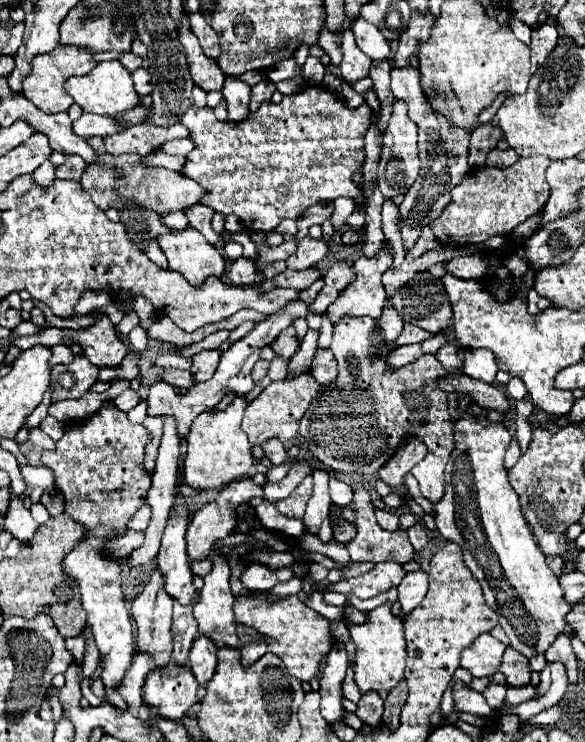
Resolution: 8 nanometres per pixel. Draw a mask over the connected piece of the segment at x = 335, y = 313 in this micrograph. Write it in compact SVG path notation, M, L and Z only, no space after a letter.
M388 240L384 242L384 252L380 256L372 258L358 258L352 266L356 272L352 284L340 296L328 306L326 314L330 322L340 320L342 316L372 316L380 318L382 308L384 308L384 286L382 286L382 274L390 268L392 264L392 246Z

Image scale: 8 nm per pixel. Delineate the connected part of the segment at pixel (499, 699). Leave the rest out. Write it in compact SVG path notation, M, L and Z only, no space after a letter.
M488 684L483 692L483 696L492 708L498 708L504 702L504 694L506 694L506 690L500 684Z

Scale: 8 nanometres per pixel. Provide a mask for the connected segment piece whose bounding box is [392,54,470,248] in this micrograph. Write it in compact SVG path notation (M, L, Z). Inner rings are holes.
M412 54L408 64L404 68L392 68L392 94L398 100L404 100L408 104L408 116L418 126L418 158L420 158L420 176L416 178L416 184L408 190L400 204L402 212L402 240L404 248L410 248L420 238L420 228L428 226L432 220L436 220L446 204L450 204L450 192L460 180L466 178L470 166L468 166L468 142L470 134L460 132L446 116L440 116L436 112L422 88L420 88L420 68L418 68L418 56Z

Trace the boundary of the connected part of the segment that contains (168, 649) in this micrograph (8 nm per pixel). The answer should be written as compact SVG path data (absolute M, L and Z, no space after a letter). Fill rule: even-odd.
M154 570L148 576L148 582L146 582L142 594L132 604L132 618L136 620L136 626L138 626L138 650L152 654L158 668L166 666L170 662L170 654L172 654L172 634L170 634L172 602L174 600L164 592L164 578L160 576L158 570Z

